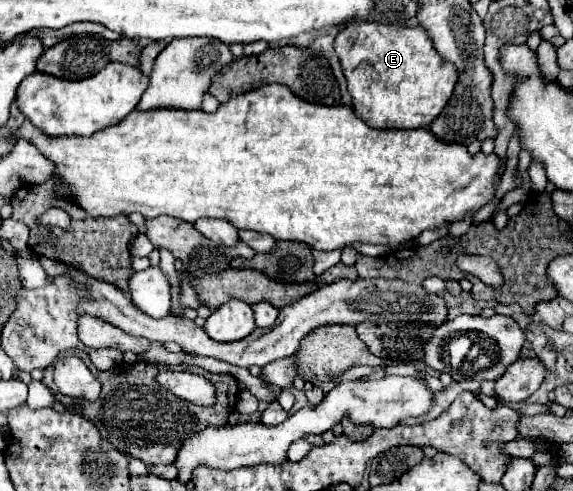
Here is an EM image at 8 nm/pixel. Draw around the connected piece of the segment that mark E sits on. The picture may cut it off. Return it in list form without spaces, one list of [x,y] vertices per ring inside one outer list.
[[[350,24],[350,28],[338,32],[334,50],[348,80],[354,112],[374,130],[412,130],[428,126],[446,108],[458,84],[458,70],[436,52],[422,26],[410,28],[410,32],[394,32],[394,28],[382,28],[382,24]]]

